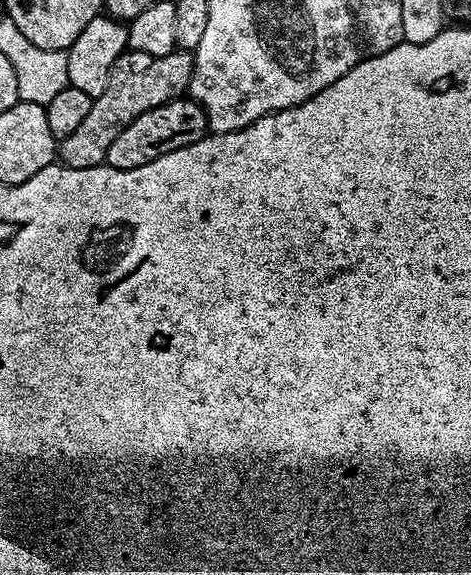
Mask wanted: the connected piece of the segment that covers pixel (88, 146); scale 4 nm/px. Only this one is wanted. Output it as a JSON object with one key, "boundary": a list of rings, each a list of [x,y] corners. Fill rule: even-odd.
{"boundary":[[[126,51],[114,63],[110,71],[108,89],[92,98],[86,120],[71,135],[59,142],[58,157],[72,169],[89,169],[107,162],[110,143],[146,111],[162,107],[162,103],[176,101],[188,92],[188,84],[194,75],[194,56],[188,51],[177,51],[170,55],[155,57],[145,53]]]}

